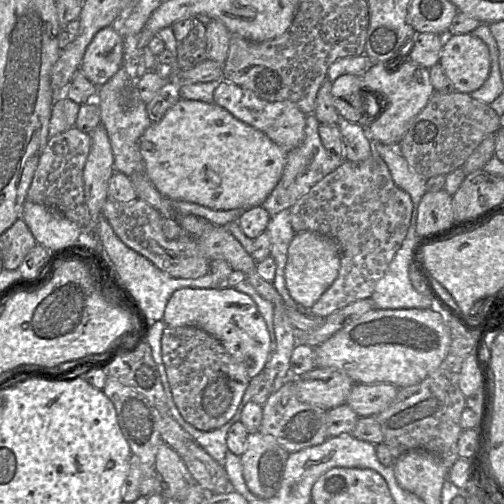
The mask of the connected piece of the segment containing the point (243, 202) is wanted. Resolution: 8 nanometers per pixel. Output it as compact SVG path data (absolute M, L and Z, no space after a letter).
M182 98L161 121L152 123L143 133L139 148L145 174L163 196L220 211L262 205L278 184L287 160L287 153L266 134L238 120L223 107Z

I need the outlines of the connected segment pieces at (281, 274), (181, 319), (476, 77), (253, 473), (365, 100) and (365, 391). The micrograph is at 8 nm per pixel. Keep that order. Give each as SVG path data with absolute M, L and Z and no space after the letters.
M285 209L271 217L266 232L271 241L270 256L276 263L276 275L272 284L282 296L287 306L290 308L297 308L297 305L299 304L297 304L290 296L285 281L288 248L295 236L291 224L291 210Z
M235 288L180 289L171 296L163 321L167 327L194 326L218 339L239 362L245 364L252 379L261 373L270 360L270 334L254 300Z
M472 33L447 35L439 64L456 91L470 94L480 88L489 75L489 49Z
M261 431L248 434L241 463L245 483L252 494L270 499L278 493L289 454L269 434Z
M344 74L332 82L331 95L334 106L342 118L352 123L366 125L369 123L370 118L377 120L377 118L383 114L384 110L382 109L381 111L380 108L377 107L377 98L374 98L373 94L370 93L370 91L373 92L371 89L365 88L361 90L361 88L361 75Z
M355 383L346 404L359 417L370 417L388 408L397 394L398 388L392 384Z

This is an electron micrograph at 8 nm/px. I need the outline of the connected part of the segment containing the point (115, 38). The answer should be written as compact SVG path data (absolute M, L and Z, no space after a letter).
M114 26L98 31L87 46L80 71L97 87L105 84L123 64L123 38Z

